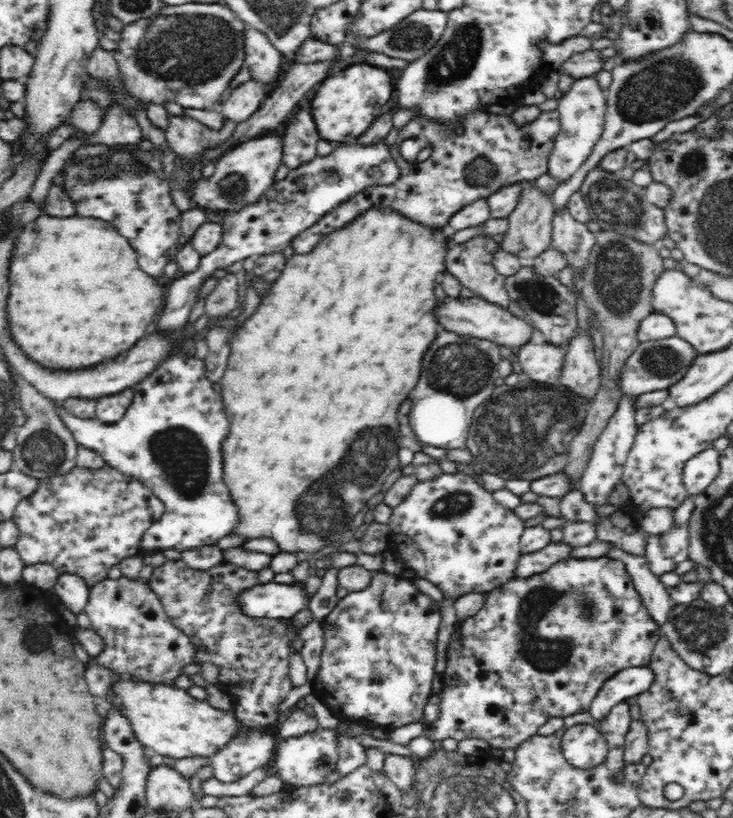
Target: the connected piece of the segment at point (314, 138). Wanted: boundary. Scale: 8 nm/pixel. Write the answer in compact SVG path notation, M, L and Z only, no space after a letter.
M296 112L284 132L282 162L290 169L302 167L304 163L316 158L318 140L320 136L310 112Z

